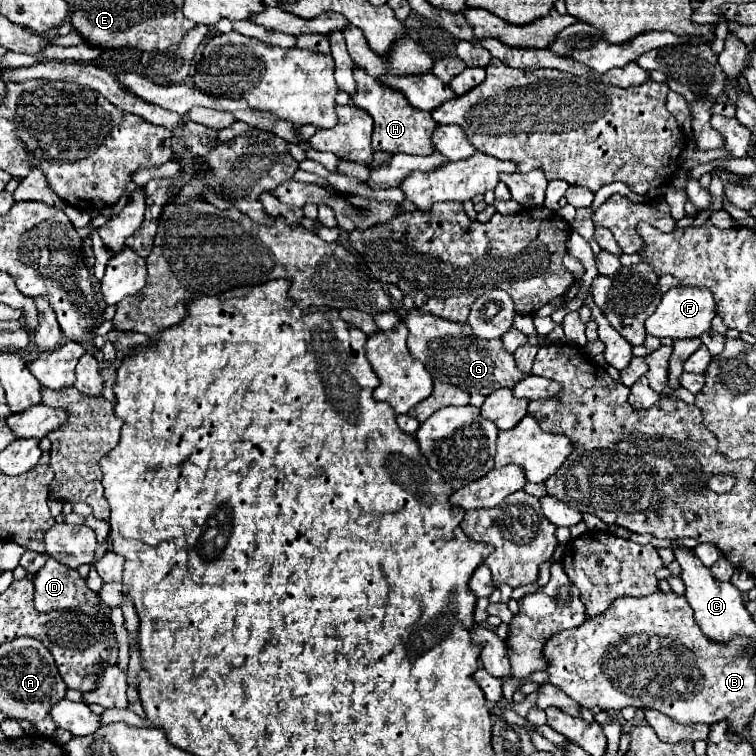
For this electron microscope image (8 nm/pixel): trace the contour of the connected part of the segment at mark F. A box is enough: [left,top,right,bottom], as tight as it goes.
[646,287,716,339]

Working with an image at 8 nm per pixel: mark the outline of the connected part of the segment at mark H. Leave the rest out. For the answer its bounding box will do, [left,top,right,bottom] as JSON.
[352,65,436,155]

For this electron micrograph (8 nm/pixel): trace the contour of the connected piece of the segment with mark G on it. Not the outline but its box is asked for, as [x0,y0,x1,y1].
[404,307,526,395]

